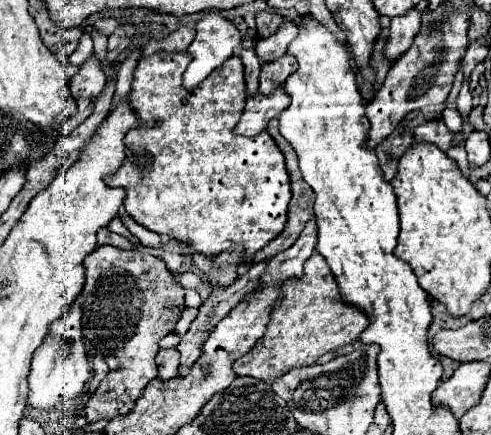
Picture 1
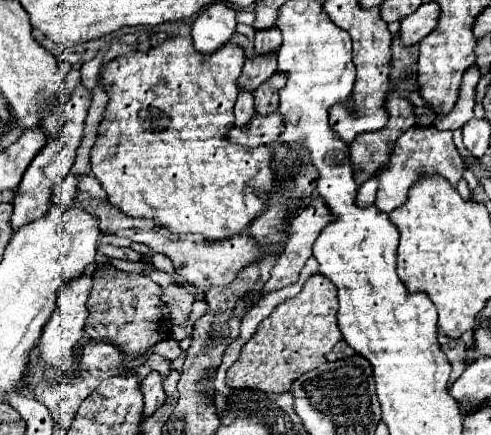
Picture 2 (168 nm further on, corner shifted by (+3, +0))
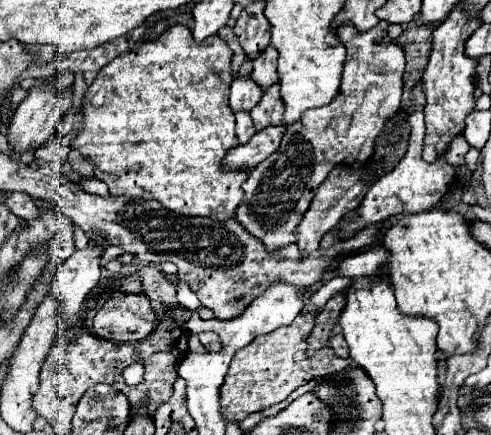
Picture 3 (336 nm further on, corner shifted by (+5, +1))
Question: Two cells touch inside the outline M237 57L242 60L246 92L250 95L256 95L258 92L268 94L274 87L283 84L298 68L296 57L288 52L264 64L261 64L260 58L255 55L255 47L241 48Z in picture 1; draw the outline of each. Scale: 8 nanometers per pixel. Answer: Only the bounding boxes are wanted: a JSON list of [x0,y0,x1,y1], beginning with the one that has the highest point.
[[237,47,261,95],[259,52,298,94]]

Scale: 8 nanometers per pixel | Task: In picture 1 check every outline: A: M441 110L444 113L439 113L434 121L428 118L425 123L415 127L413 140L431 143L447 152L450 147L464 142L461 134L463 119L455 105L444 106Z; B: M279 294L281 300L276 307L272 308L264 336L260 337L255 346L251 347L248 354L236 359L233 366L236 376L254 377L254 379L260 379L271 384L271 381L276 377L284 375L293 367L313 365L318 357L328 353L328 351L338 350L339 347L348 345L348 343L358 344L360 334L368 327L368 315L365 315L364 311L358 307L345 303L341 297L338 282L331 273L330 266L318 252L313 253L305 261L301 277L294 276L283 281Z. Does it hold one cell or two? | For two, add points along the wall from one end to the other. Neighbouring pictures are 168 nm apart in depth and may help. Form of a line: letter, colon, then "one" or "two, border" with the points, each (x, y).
A: two, border (439, 115), (456, 135), (454, 138), (455, 144)
B: one

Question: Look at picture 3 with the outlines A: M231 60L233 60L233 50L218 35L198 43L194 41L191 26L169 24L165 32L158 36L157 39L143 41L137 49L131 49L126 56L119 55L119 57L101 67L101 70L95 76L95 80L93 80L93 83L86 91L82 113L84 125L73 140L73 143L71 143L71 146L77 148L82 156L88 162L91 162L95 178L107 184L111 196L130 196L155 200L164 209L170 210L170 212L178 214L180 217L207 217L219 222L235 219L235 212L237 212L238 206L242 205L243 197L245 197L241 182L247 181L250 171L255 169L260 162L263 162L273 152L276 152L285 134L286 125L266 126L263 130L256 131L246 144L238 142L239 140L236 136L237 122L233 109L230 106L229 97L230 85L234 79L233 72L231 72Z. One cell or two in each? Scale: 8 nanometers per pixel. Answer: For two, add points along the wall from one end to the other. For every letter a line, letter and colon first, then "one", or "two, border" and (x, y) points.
A: two, border (239, 143), (226, 153), (225, 165), (230, 168), (247, 169), (249, 171)

